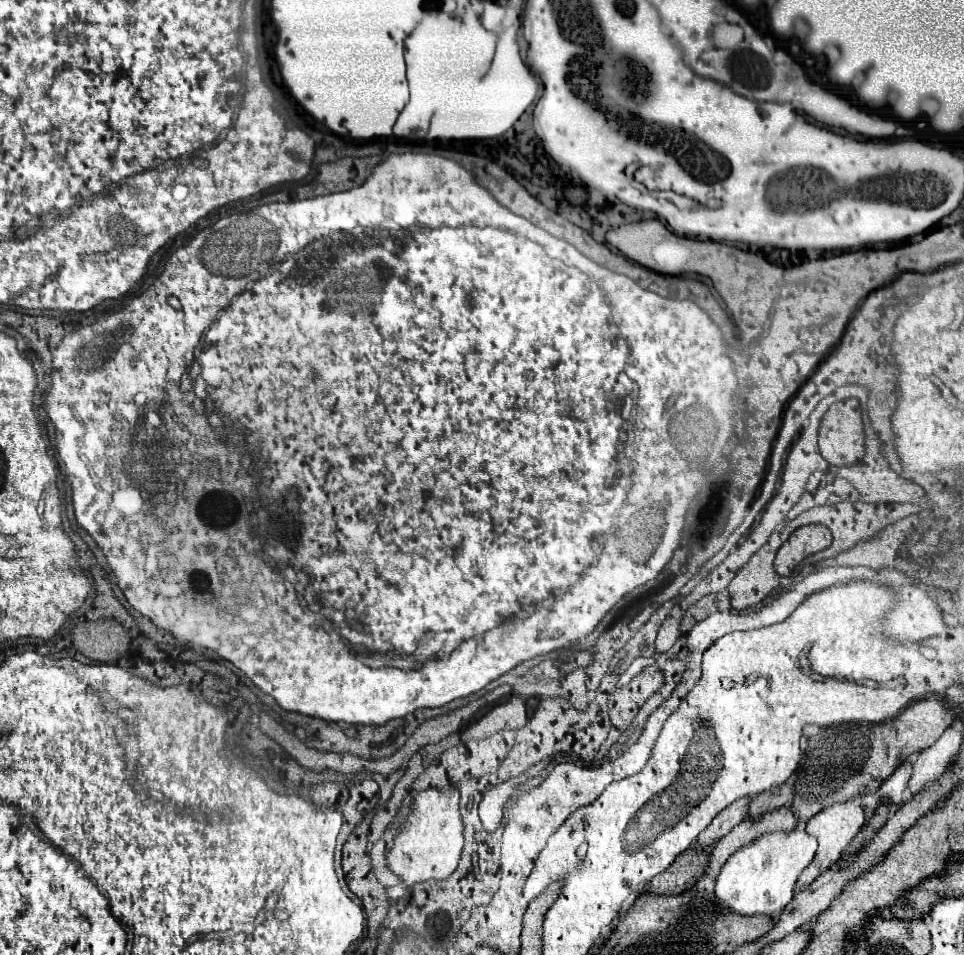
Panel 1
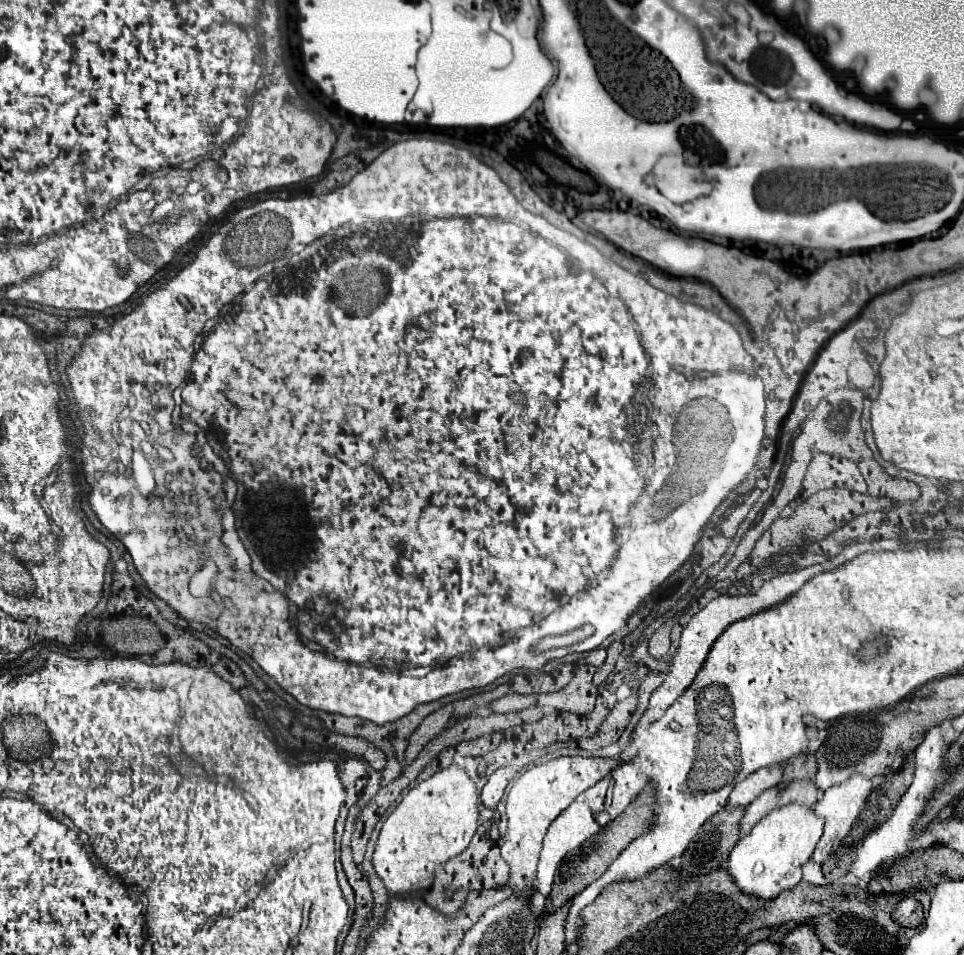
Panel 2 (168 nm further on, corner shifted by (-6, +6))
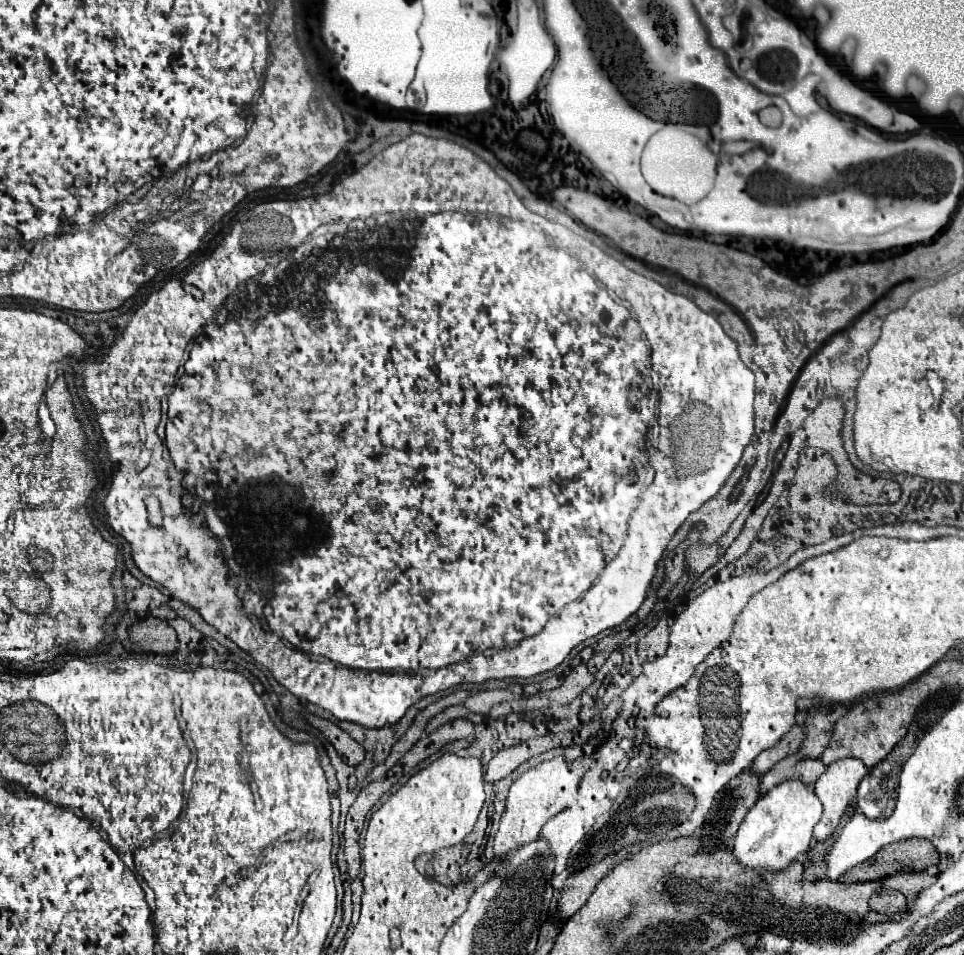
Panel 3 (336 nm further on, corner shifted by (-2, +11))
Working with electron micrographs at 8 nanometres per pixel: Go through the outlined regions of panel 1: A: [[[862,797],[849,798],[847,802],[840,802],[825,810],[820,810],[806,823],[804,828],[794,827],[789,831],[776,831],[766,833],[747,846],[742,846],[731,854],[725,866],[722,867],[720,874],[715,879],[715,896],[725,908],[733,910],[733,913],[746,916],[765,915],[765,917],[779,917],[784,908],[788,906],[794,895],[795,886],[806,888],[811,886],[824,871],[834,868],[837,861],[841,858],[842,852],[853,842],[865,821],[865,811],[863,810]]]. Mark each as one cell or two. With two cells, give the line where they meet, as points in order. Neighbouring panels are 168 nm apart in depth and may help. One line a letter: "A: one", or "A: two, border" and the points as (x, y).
A: two, border (805, 831), (816, 839), (817, 845), (813, 858), (797, 877), (796, 885)

